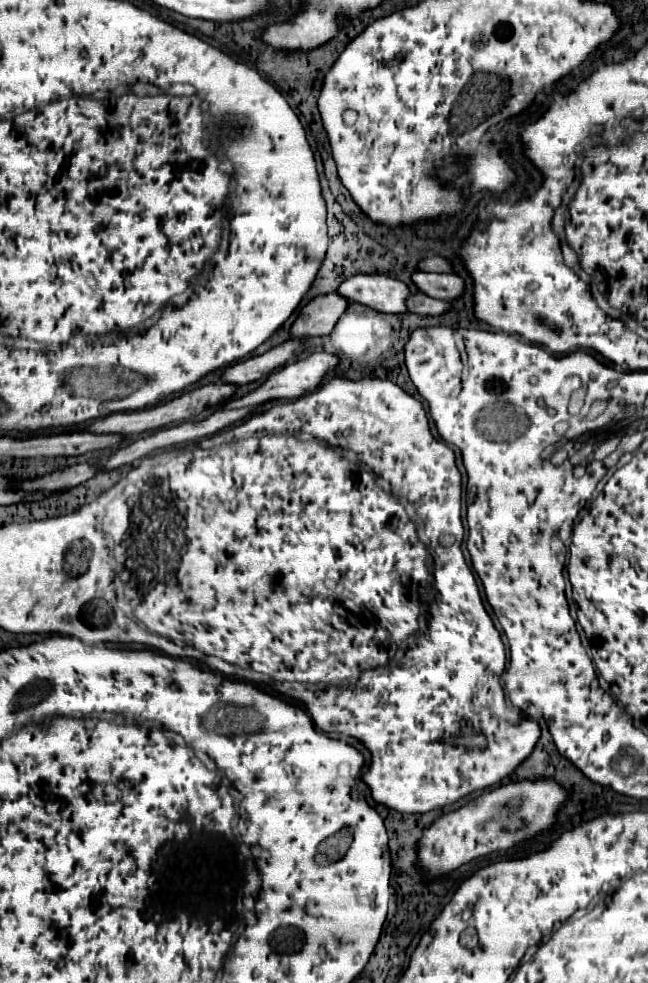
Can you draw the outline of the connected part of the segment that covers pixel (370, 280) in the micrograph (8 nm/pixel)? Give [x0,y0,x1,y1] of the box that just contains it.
[335,275,409,313]

